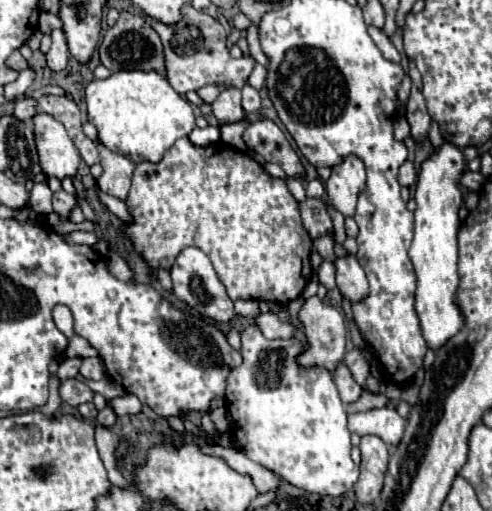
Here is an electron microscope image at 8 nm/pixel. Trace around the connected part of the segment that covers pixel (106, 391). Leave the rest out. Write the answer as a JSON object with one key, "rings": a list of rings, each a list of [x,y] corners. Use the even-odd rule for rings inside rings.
{"rings":[[[77,374],[75,378],[77,378],[77,380],[81,380],[81,382],[85,382],[91,390],[95,390],[95,392],[103,394],[107,400],[109,400],[109,398],[115,398],[115,396],[123,396],[123,394],[125,394],[125,390],[123,390],[119,384],[115,384],[113,380],[109,380],[109,378],[103,378],[103,380],[99,380],[99,382],[95,382],[95,380],[87,380],[87,378],[83,378],[81,374]]]}

